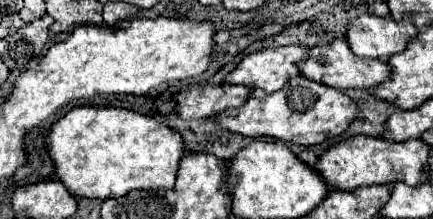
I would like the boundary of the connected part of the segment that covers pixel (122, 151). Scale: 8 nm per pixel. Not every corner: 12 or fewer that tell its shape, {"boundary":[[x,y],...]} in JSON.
{"boundary":[[74,108],[46,146],[84,198],[172,188],[180,132]]}

